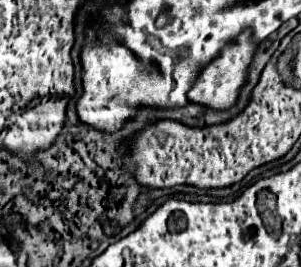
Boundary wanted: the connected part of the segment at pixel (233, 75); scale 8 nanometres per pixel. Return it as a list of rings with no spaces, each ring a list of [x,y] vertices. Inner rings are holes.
[[[243,33],[239,37],[239,41],[235,43],[235,47],[223,49],[223,53],[209,67],[205,67],[205,71],[201,73],[201,77],[197,79],[193,89],[187,93],[189,101],[201,103],[201,105],[207,105],[207,107],[213,107],[213,109],[231,107],[235,103],[235,99],[237,99],[237,93],[239,93],[241,85],[247,79],[247,67],[249,67],[251,59],[253,59],[255,49],[257,49],[257,45],[249,39],[249,33]]]

